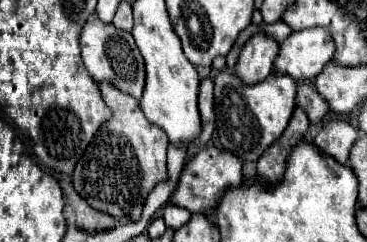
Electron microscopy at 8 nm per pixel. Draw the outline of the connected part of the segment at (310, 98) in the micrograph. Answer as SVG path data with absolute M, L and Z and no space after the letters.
M297 83L299 85L299 93L297 93L297 105L307 113L309 123L317 125L323 121L325 113L329 111L329 105L325 103L325 99L315 91L315 87L311 83Z

